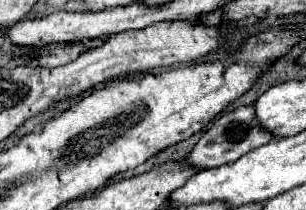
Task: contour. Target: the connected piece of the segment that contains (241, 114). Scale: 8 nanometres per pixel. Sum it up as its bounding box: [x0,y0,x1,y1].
[189,106,273,168]

